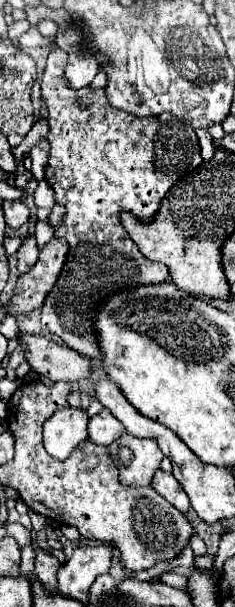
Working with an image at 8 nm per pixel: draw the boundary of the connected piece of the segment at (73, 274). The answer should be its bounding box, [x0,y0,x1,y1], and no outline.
[42,82,202,358]

